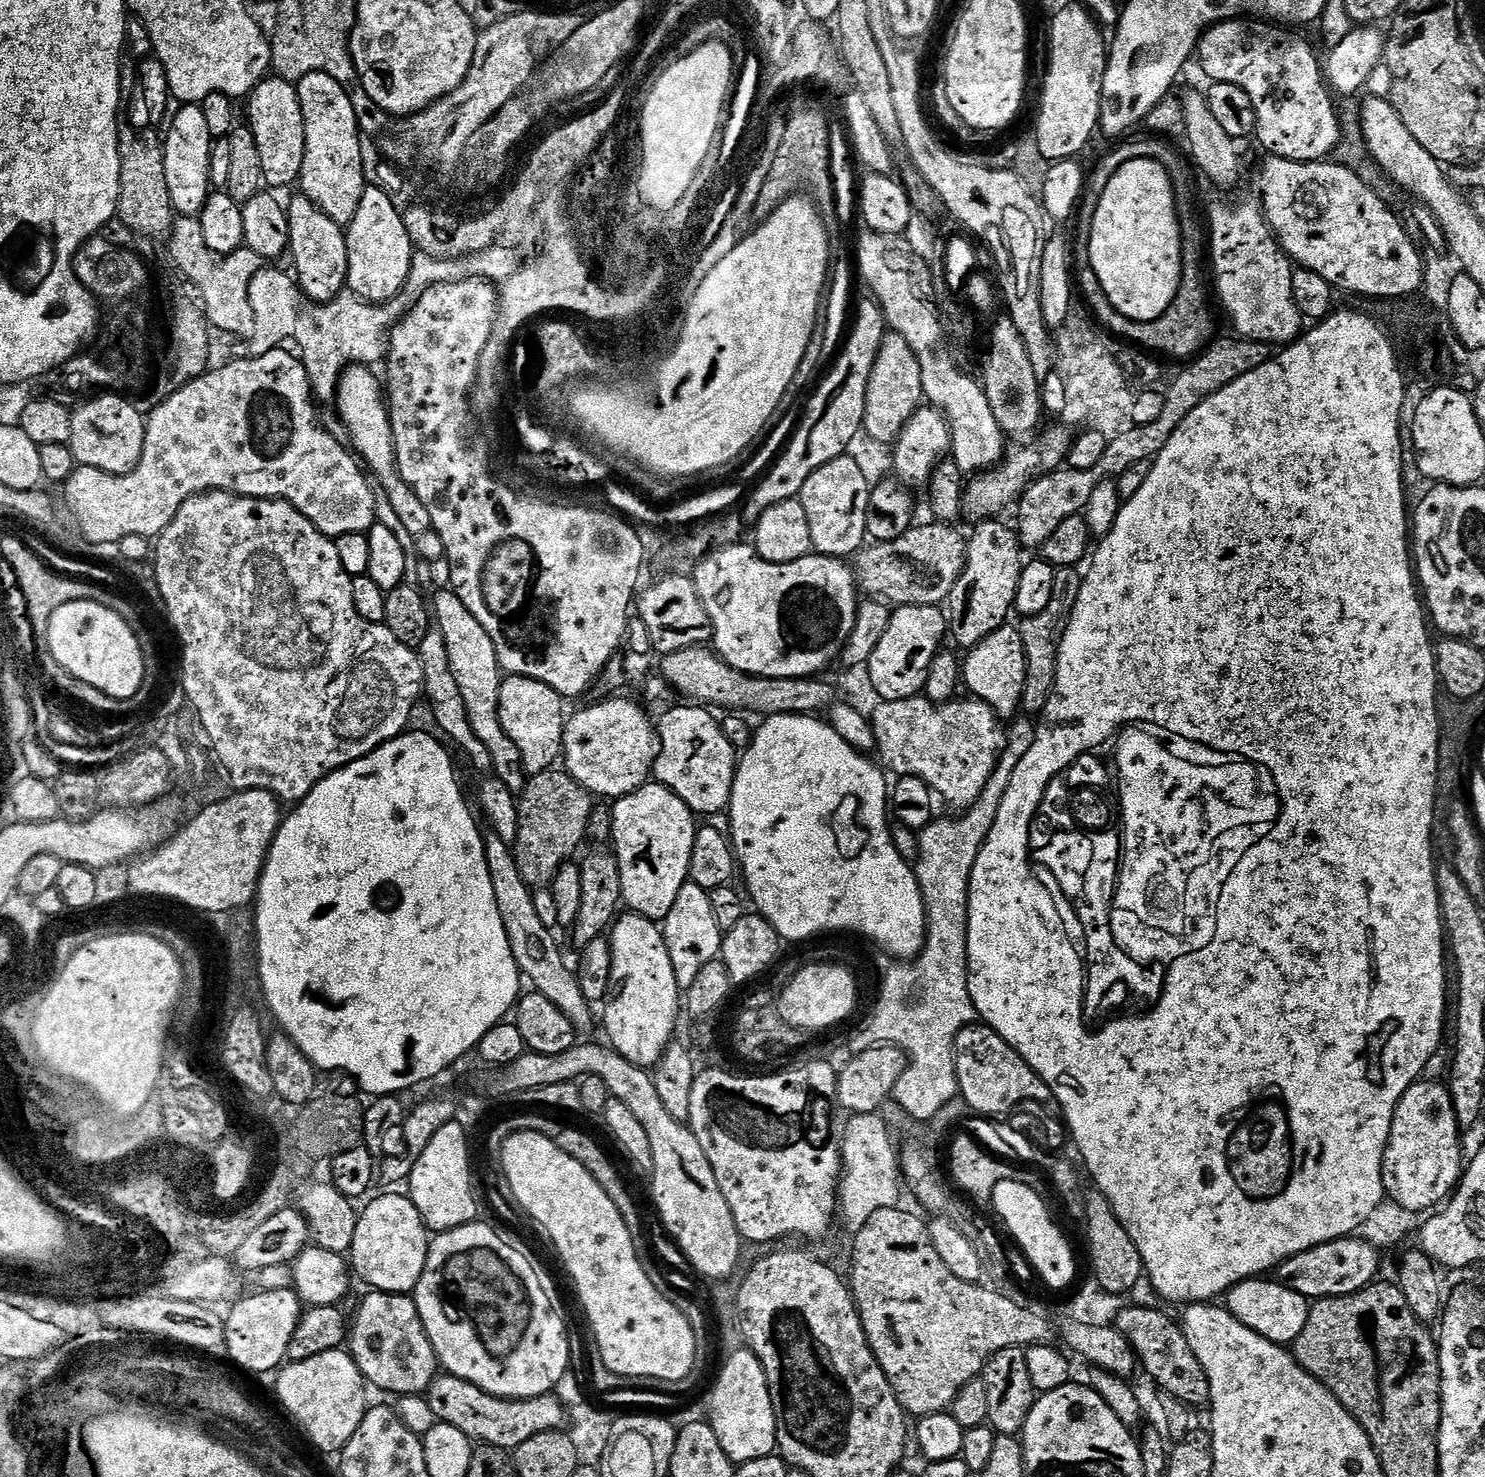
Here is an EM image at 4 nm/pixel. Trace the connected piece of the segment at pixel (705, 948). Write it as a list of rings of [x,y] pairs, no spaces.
[[[691,882],[684,884],[682,890],[678,890],[678,898],[670,914],[662,921],[662,931],[666,950],[670,950],[670,966],[674,966],[674,978],[680,989],[686,990],[693,984],[694,978],[698,978],[702,966],[720,956],[722,933],[714,916],[709,892]]]

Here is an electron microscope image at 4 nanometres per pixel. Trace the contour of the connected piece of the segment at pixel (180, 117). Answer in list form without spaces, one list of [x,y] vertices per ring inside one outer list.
[[[181,105],[178,110],[171,117],[172,126],[163,141],[165,180],[175,213],[196,216],[204,208],[212,188],[209,170],[214,139],[208,132],[201,105]]]

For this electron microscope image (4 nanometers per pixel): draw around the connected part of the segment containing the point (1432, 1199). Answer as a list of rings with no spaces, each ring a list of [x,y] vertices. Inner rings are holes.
[[[1428,1079],[1417,1080],[1408,1087],[1406,1094],[1402,1094],[1394,1110],[1382,1166],[1387,1199],[1405,1207],[1406,1210],[1421,1214],[1443,1205],[1460,1183],[1462,1175],[1462,1160],[1460,1164],[1462,1126],[1454,1114],[1452,1095],[1448,1092],[1447,1083],[1435,1084]]]

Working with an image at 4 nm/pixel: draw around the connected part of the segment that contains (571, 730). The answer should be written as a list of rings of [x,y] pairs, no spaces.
[[[604,698],[567,717],[564,725],[562,764],[569,776],[593,797],[628,796],[649,783],[658,751],[658,732],[648,716],[632,700]]]

